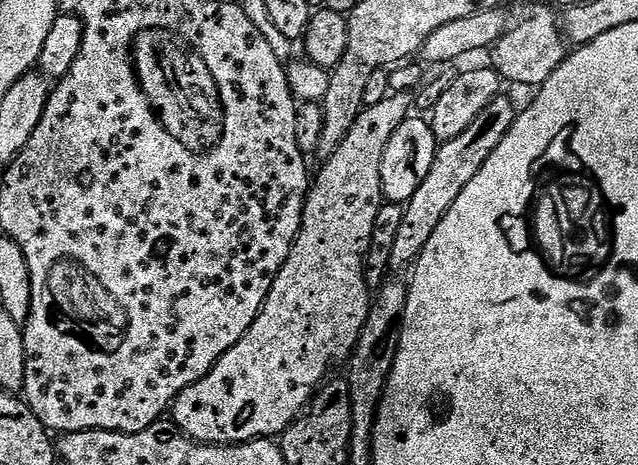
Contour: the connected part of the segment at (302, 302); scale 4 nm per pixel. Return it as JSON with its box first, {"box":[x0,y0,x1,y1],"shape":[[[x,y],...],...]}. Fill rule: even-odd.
{"box":[169,92,412,444],"shape":[[[396,92],[387,95],[377,106],[364,107],[357,122],[353,122],[353,130],[345,134],[345,142],[341,142],[335,153],[323,162],[323,169],[316,178],[314,175],[307,201],[303,204],[299,233],[285,266],[281,266],[265,298],[259,317],[199,381],[175,399],[169,409],[175,427],[196,444],[243,444],[247,440],[282,437],[283,431],[303,415],[315,393],[328,379],[327,371],[334,364],[342,365],[355,351],[373,299],[365,282],[363,262],[367,259],[373,222],[377,222],[377,210],[385,200],[381,158],[385,158],[389,138],[397,134],[397,126],[412,115],[412,99],[412,93]]]}

